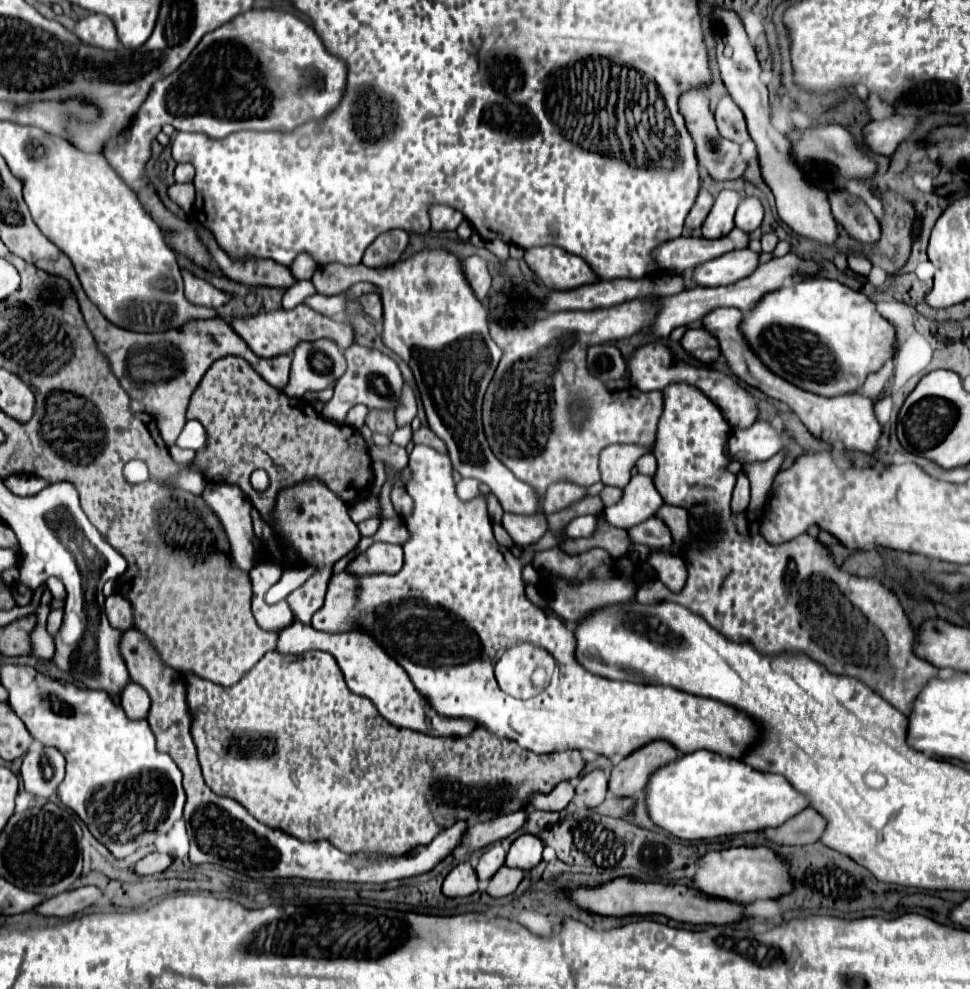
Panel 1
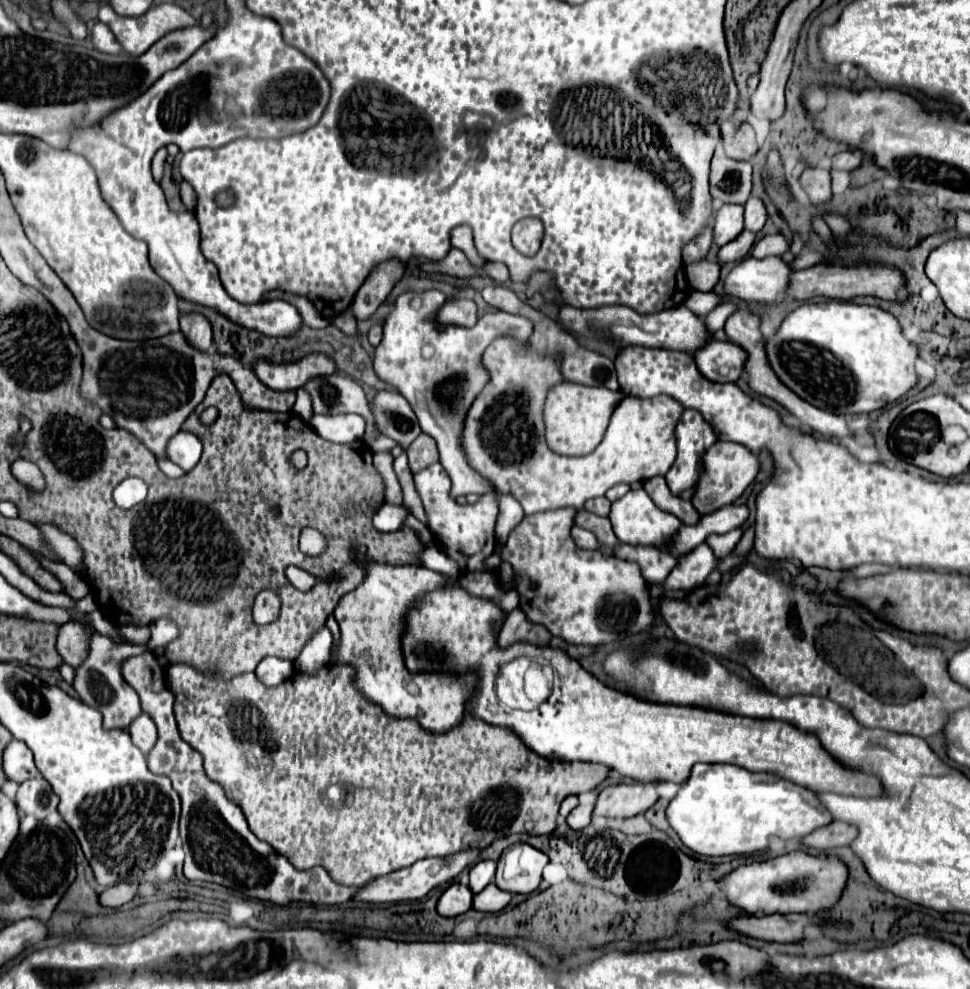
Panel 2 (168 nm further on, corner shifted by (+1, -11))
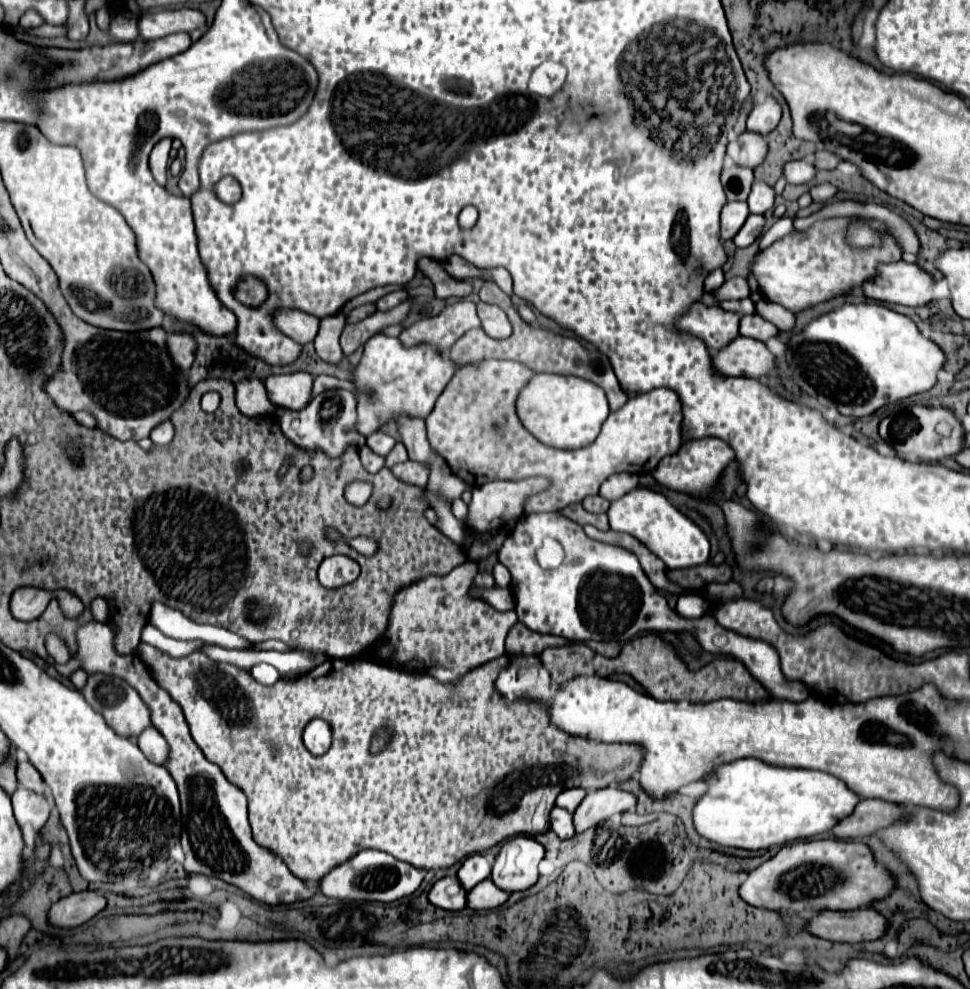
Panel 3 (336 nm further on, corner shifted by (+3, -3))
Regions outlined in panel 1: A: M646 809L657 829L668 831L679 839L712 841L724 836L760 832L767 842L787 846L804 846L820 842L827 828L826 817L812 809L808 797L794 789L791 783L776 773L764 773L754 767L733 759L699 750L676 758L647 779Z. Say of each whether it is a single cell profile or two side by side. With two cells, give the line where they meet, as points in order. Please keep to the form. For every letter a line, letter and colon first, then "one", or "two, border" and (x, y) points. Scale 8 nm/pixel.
A: two, border (809, 806), (785, 820), (779, 826), (768, 827), (761, 833)

